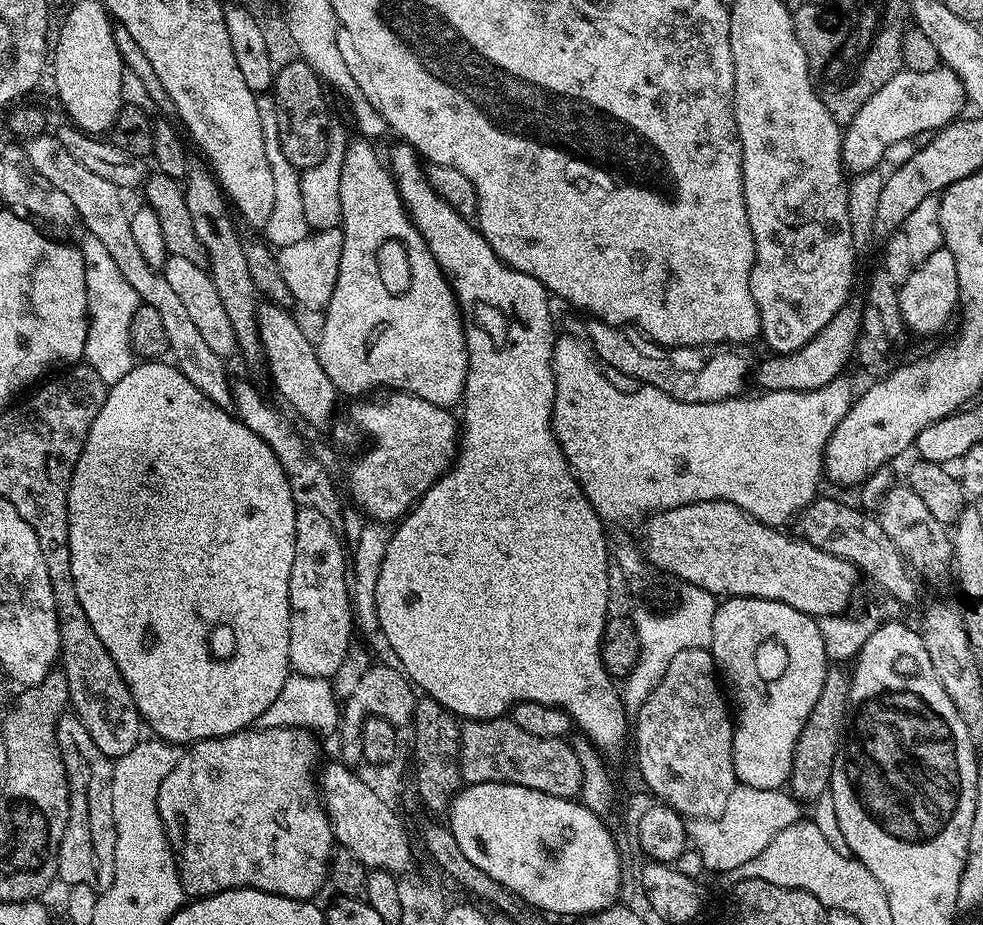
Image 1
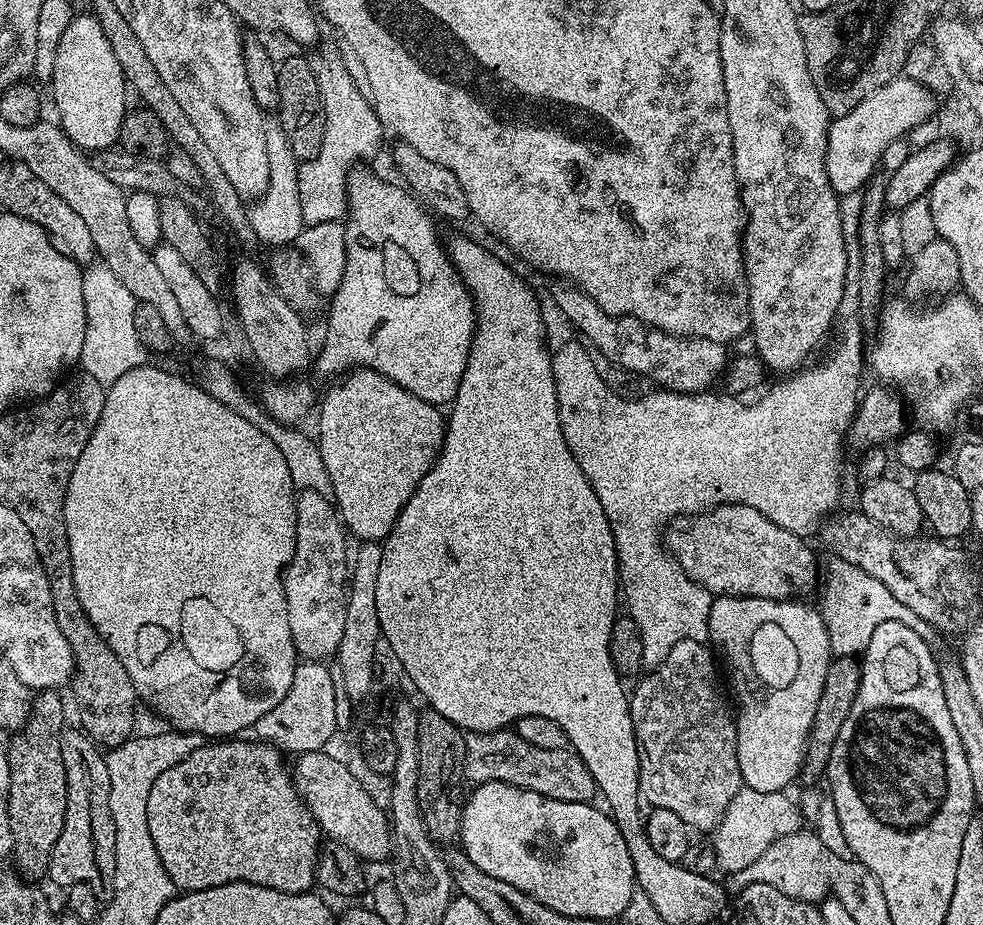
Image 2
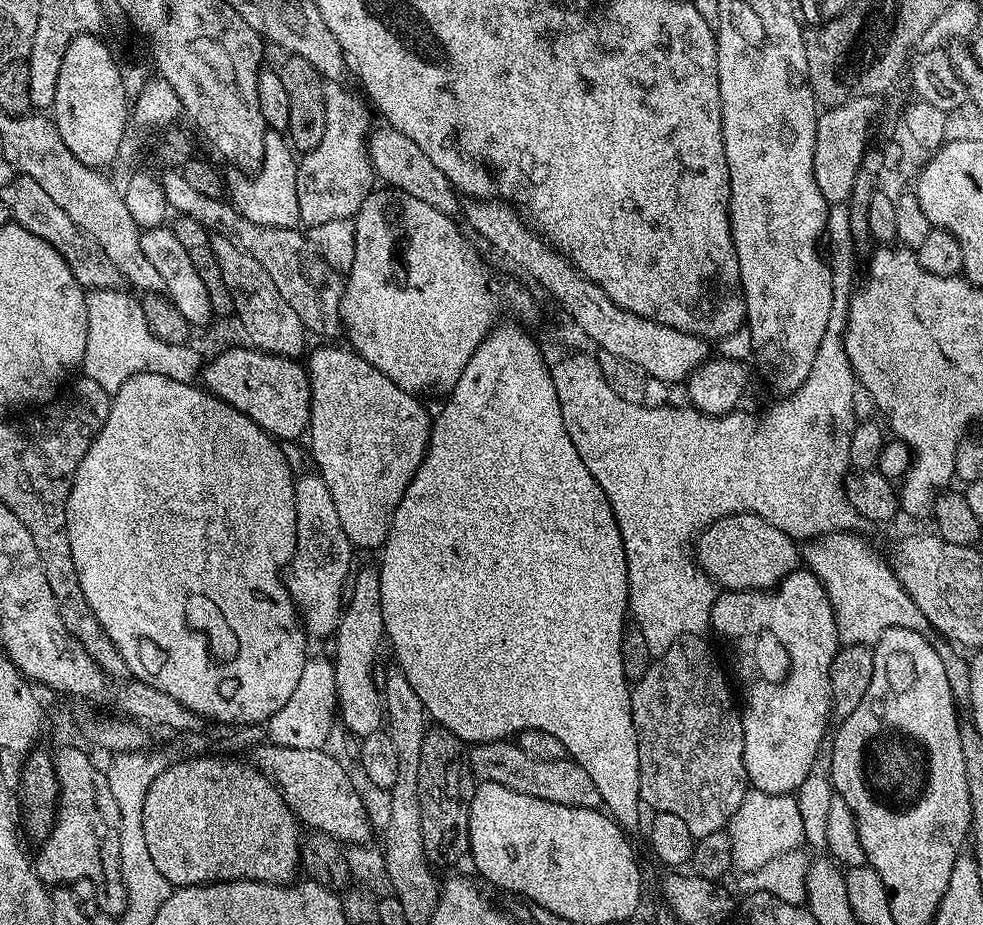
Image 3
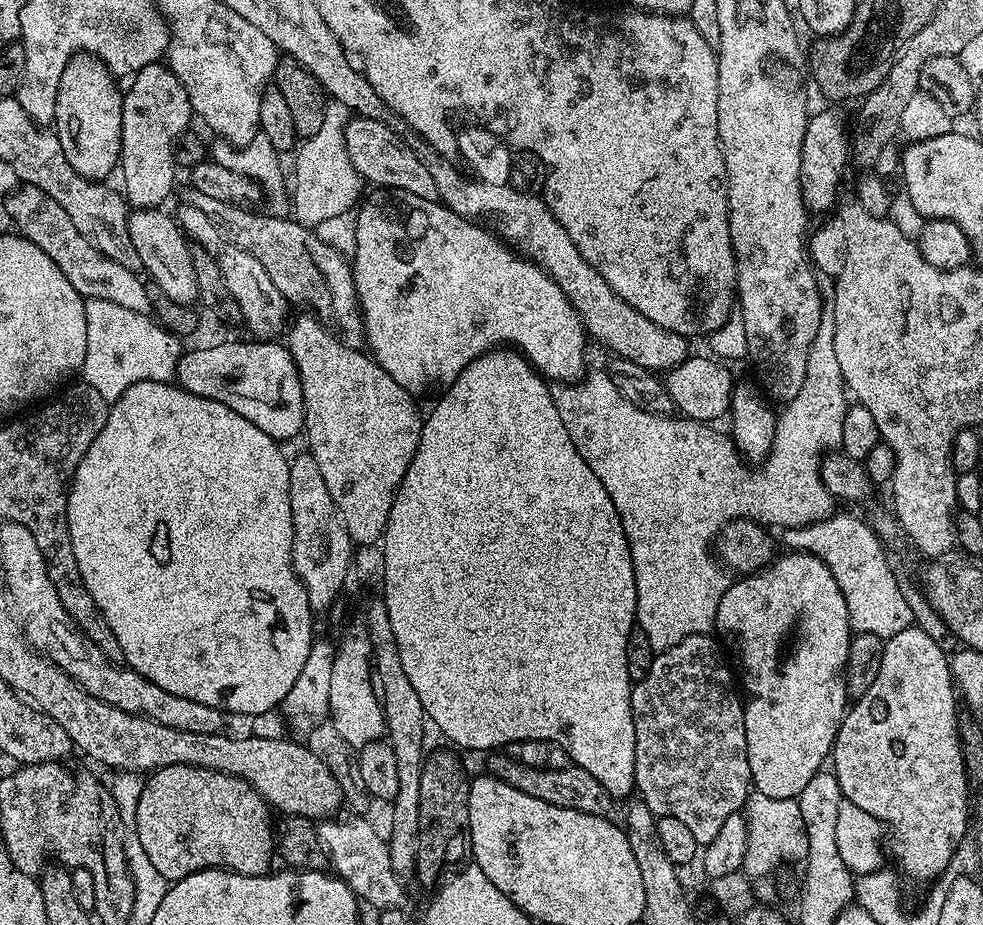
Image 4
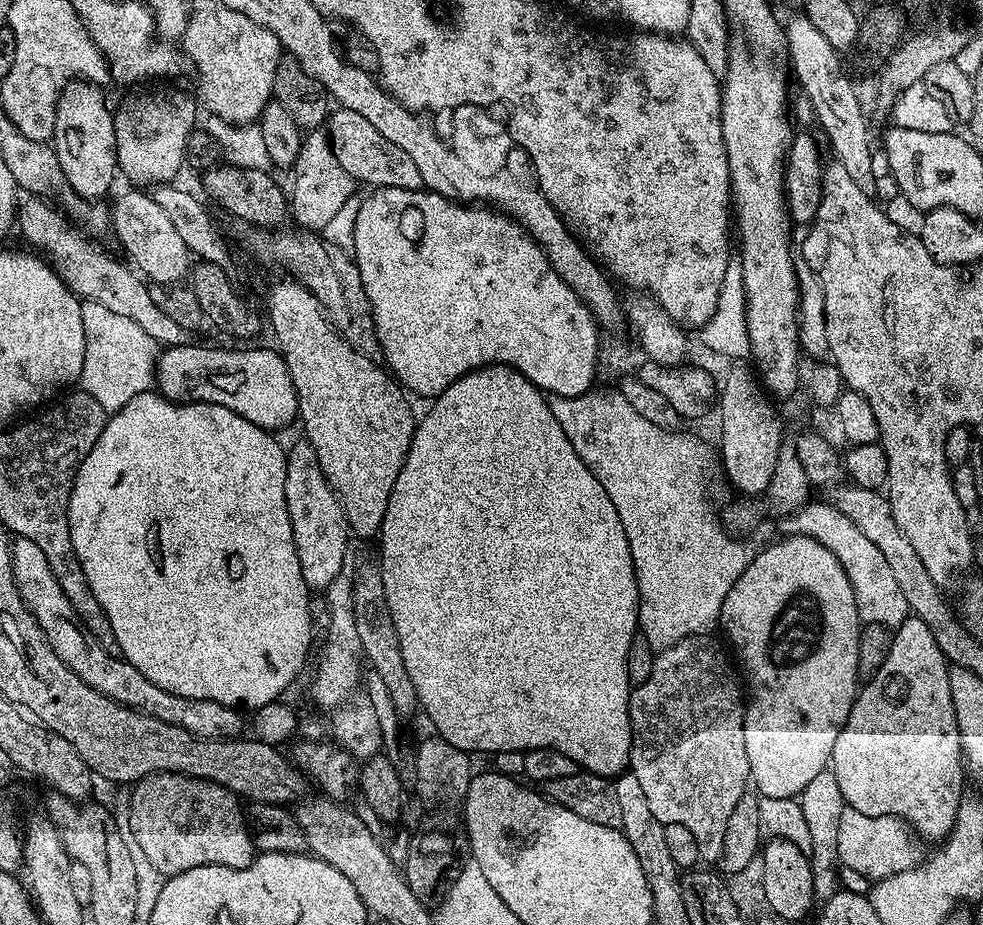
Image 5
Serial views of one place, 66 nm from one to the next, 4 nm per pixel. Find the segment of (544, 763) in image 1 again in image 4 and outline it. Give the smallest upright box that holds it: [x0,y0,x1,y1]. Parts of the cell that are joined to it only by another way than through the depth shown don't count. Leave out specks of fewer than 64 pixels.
[487,754,614,817]

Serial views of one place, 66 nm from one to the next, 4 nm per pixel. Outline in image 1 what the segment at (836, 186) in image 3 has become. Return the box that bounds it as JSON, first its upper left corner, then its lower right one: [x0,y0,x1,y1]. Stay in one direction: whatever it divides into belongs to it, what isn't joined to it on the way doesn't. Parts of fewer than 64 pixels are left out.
[841,66,966,174]

